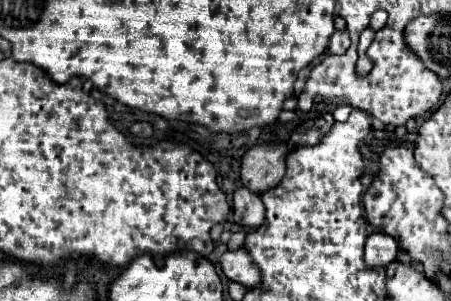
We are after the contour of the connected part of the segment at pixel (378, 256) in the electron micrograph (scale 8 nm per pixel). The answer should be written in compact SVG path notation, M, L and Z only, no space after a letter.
M372 233L366 239L366 251L364 251L364 261L370 267L378 265L388 265L396 259L398 255L398 243L394 237L386 233Z

